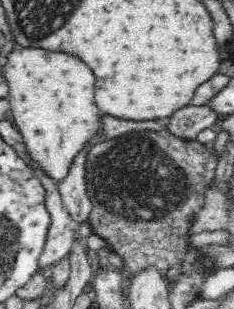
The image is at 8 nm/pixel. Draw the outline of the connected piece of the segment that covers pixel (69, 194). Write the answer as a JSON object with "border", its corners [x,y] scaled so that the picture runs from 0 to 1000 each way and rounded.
{"border":[[[385,456],[372,460],[329,505],[312,511],[312,534],[295,540],[286,573],[248,595],[248,615],[312,715],[329,722],[372,718],[393,680],[368,602],[372,508],[389,482]]]}

